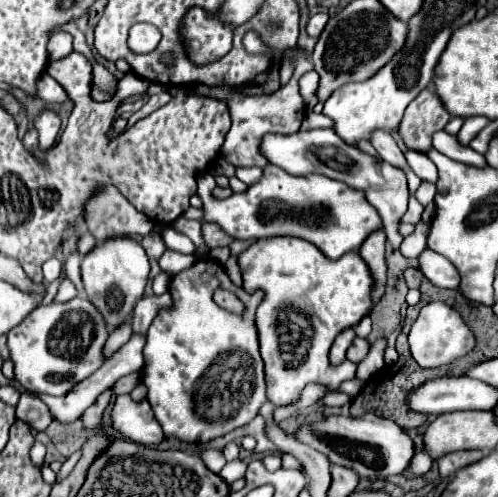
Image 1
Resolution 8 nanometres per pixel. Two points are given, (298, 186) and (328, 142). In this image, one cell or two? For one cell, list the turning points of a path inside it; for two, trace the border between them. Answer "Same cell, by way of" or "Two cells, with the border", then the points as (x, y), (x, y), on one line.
Two cells, with the border (268, 164), (276, 165), (284, 169), (289, 175), (299, 177), (310, 174), (326, 175), (331, 179), (346, 183), (354, 190), (358, 189), (361, 191)

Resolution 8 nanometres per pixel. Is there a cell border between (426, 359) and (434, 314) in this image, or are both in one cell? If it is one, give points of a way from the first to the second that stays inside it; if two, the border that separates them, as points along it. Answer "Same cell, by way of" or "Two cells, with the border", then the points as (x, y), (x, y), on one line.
Same cell, by way of (435, 338)

